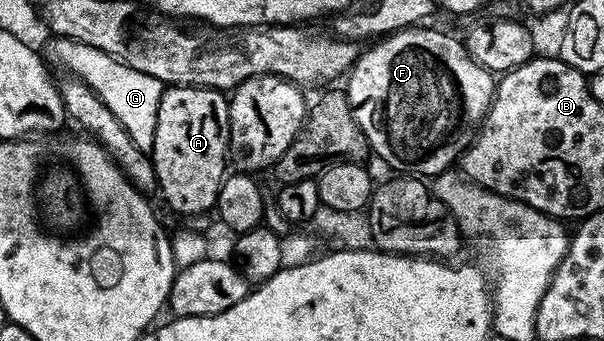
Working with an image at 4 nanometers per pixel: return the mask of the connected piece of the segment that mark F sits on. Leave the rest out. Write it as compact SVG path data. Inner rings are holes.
M417 26L414 28L403 28L400 32L394 32L391 36L377 39L371 46L365 47L361 51L360 57L356 59L356 64L352 71L347 73L348 88L346 87L346 95L348 97L348 105L352 107L352 117L357 126L362 130L362 134L368 140L369 149L373 153L377 152L390 167L396 168L397 173L411 174L417 178L435 178L442 172L447 172L459 161L464 152L471 146L473 140L478 135L478 129L484 122L484 116L488 109L492 106L492 95L496 93L497 81L494 79L493 73L482 67L468 53L468 49L464 47L459 39L455 40L452 36L447 36L444 32L439 32L436 28L428 28L432 26Z

